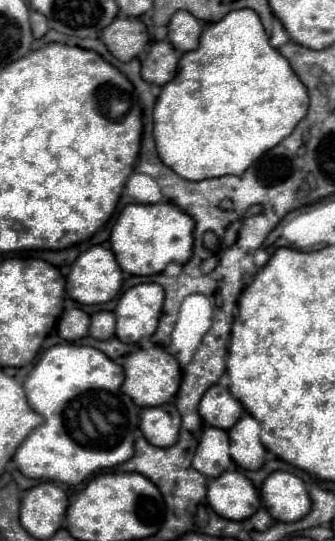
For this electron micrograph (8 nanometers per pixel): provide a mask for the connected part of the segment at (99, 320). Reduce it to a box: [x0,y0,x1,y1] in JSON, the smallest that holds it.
[90,312,114,340]

